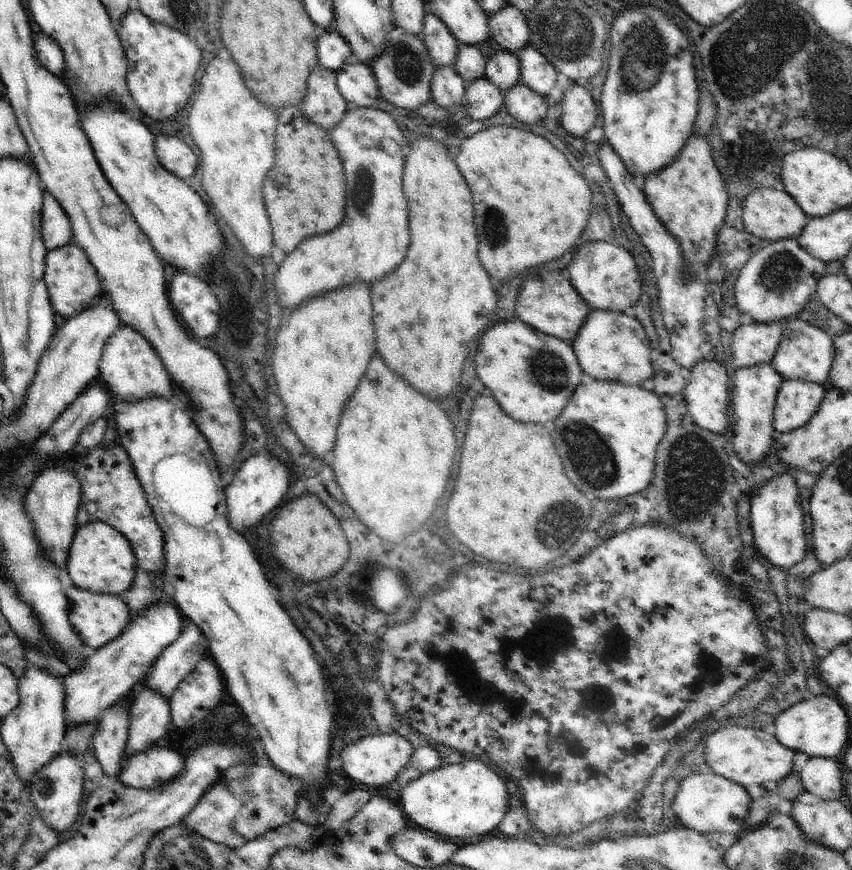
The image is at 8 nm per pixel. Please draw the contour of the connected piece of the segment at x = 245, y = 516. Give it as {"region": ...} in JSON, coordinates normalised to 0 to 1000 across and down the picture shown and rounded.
{"region":[[[300,522],[284,533],[275,554],[263,563],[268,570],[268,600],[277,611],[296,609],[300,602],[331,575],[340,569],[340,547],[338,536],[333,536],[326,526],[317,522]]]}

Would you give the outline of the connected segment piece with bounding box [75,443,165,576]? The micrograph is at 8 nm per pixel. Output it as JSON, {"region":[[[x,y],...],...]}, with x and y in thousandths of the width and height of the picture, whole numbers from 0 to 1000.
{"region":[[[137,509],[131,510],[131,515],[120,510],[114,513],[101,522],[99,529],[94,526],[88,548],[96,561],[90,605],[106,602],[110,598],[129,602],[153,623],[162,656],[174,657],[176,662],[192,662],[192,613],[181,595],[178,583],[174,579],[171,567],[157,543],[148,516]]]}

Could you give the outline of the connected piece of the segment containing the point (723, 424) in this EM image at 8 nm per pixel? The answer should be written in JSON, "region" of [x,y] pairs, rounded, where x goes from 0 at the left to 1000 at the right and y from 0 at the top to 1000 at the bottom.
{"region":[[[819,414],[810,423],[811,437],[804,444],[805,469],[815,485],[822,492],[829,492],[838,499],[850,499],[854,494],[854,464],[858,457],[857,434],[852,430],[850,416],[840,414]]]}

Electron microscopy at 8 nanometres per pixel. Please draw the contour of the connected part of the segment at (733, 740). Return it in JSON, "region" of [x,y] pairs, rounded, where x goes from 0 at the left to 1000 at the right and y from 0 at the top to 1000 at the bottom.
{"region":[[[864,833],[840,837],[833,846],[829,848],[826,869],[829,877],[838,890],[851,892],[859,899],[865,899],[872,905],[880,901],[899,901],[901,897],[913,899],[930,887],[932,880],[932,869],[934,863],[930,862],[896,838],[883,836],[869,836]]]}

